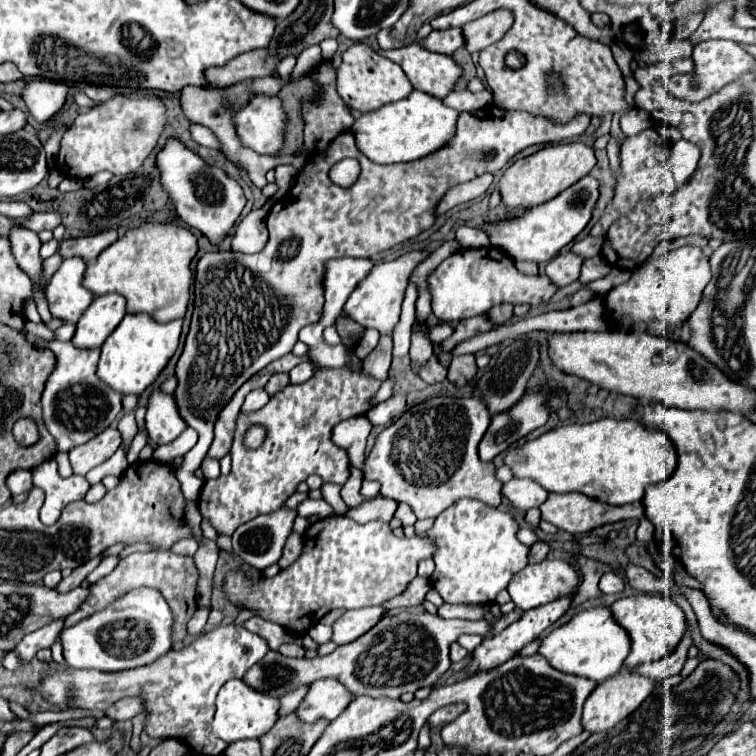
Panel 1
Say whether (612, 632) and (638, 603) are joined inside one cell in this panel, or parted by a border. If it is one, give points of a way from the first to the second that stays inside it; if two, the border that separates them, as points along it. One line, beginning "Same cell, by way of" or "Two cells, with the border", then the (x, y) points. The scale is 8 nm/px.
Two cells, with the border (610, 607), (613, 611), (613, 616), (627, 630), (632, 640), (631, 653), (627, 656), (624, 665)

